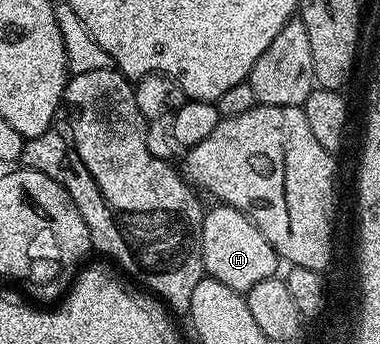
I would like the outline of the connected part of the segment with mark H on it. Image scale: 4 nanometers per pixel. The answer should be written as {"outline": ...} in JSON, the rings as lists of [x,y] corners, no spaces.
{"outline":[[[213,204],[210,210],[208,207],[204,211],[201,219],[201,265],[208,277],[219,280],[221,284],[227,284],[227,288],[232,290],[247,292],[251,288],[255,288],[255,284],[259,284],[259,280],[267,280],[278,273],[279,259],[275,248],[271,248],[267,236],[263,236],[263,232],[259,232],[259,228],[247,214],[233,206]]]}

